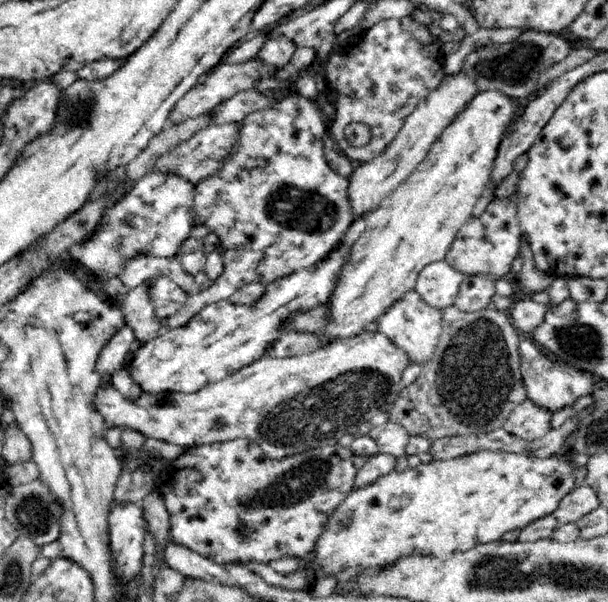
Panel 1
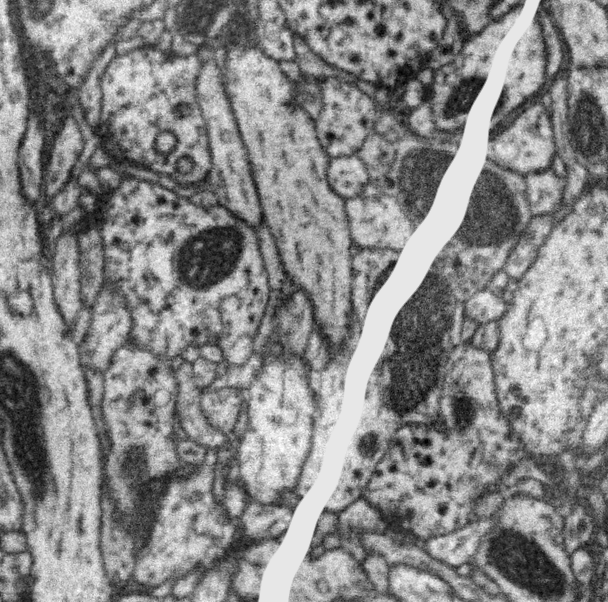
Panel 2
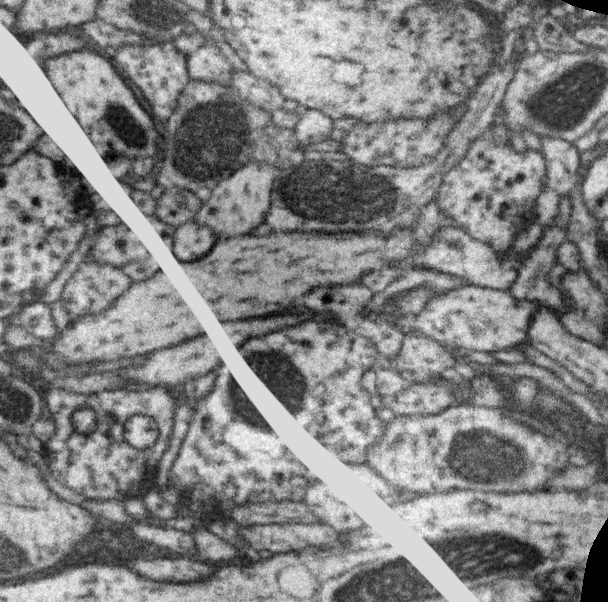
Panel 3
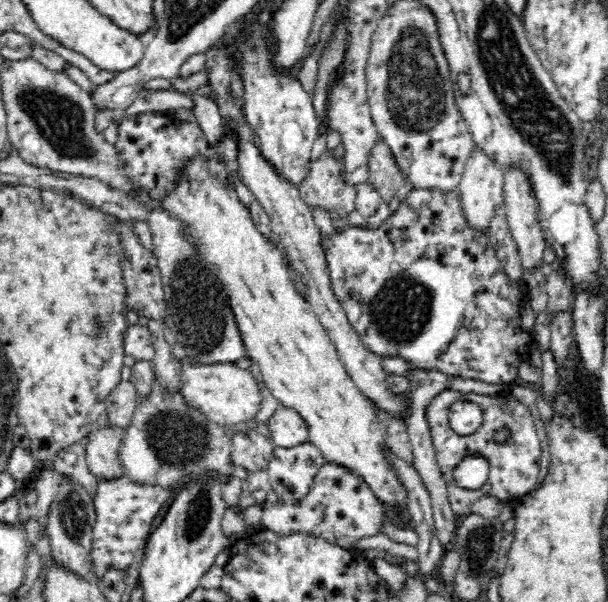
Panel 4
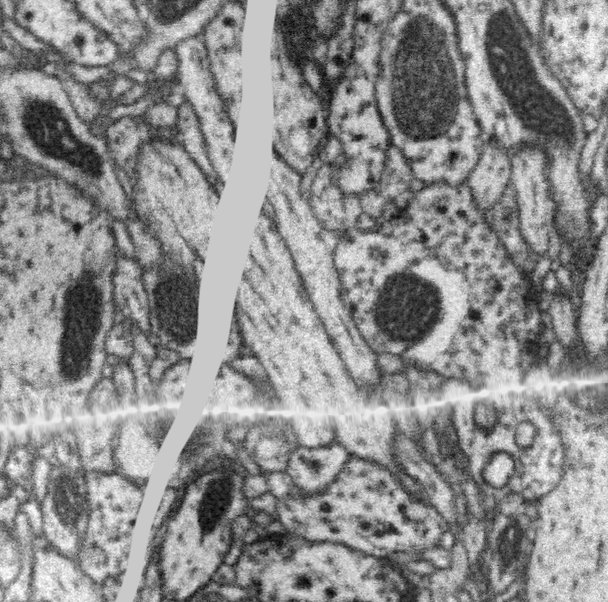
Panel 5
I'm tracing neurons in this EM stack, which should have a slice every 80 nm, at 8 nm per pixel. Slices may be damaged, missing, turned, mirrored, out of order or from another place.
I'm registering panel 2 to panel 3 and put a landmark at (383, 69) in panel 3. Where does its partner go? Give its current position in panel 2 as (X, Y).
(539, 369)

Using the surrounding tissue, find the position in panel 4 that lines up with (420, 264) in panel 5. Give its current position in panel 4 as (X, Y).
(416, 261)

